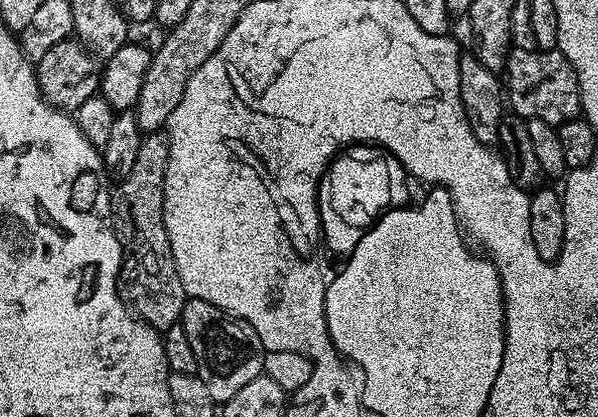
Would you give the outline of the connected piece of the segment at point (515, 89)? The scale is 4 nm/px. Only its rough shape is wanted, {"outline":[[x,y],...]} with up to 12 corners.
{"outline":[[557,48],[511,49],[504,94],[520,118],[579,117],[572,64]]}

